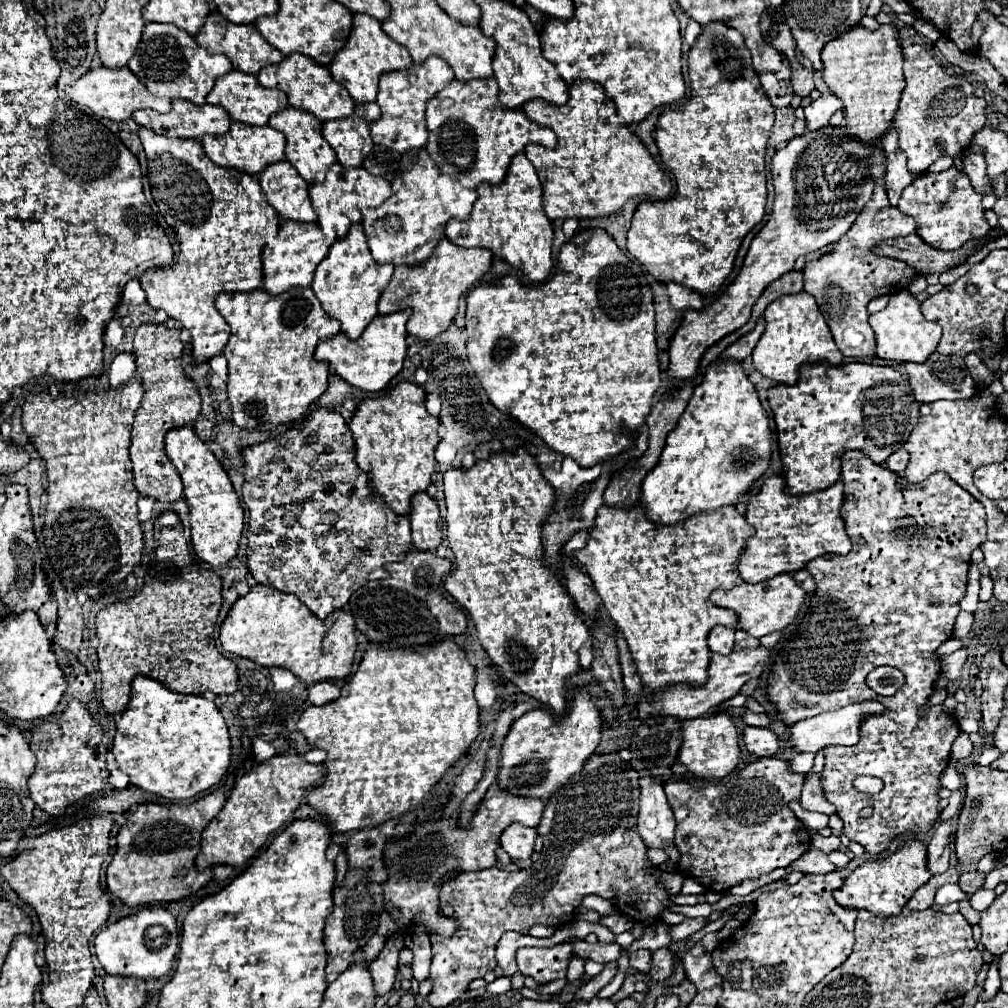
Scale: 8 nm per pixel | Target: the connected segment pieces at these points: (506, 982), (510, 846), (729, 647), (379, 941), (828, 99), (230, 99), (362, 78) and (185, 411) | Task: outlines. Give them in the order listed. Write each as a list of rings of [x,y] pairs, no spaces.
[[[508,977],[497,978],[486,987],[487,991],[493,995],[501,995],[512,989],[511,979]]]
[[[509,825],[499,839],[499,845],[509,853],[511,859],[529,859],[533,853],[533,845],[537,839],[537,831],[525,825]]]
[[[713,627],[709,637],[707,637],[707,643],[709,643],[709,649],[713,653],[721,653],[721,655],[729,655],[733,651],[733,635],[735,635],[737,627]]]
[[[373,935],[373,937],[371,937],[371,941],[369,941],[369,945],[367,945],[367,947],[363,947],[365,961],[373,961],[373,959],[381,953],[383,945],[385,945],[385,935]]]
[[[821,95],[819,99],[815,99],[809,107],[805,107],[805,119],[807,119],[807,129],[809,131],[815,131],[815,129],[821,129],[829,123],[831,115],[835,111],[841,109],[841,101],[835,97],[835,95]]]
[[[233,69],[227,75],[217,77],[213,91],[207,95],[207,103],[225,107],[233,121],[241,121],[241,123],[247,123],[247,125],[267,125],[267,121],[269,121],[269,117],[273,113],[289,107],[287,97],[285,97],[283,91],[279,91],[279,89],[265,89],[265,87],[261,87],[257,83],[255,75],[239,73],[237,69]]]
[[[355,13],[353,15],[353,29],[347,39],[347,45],[333,57],[329,71],[331,71],[333,79],[349,91],[353,101],[357,105],[363,105],[363,103],[375,101],[377,83],[379,83],[381,73],[397,71],[407,65],[411,65],[409,51],[403,45],[399,45],[397,41],[393,41],[391,37],[387,37],[381,29],[381,23],[375,17]]]
[[[145,323],[135,333],[135,357],[137,357],[137,377],[143,381],[145,397],[135,413],[133,431],[131,431],[131,461],[135,487],[141,495],[155,497],[157,501],[171,503],[181,499],[183,485],[177,469],[171,465],[165,453],[165,433],[173,427],[189,425],[197,419],[201,409],[201,397],[197,385],[185,375],[181,367],[183,343],[179,339],[181,329],[169,329],[167,325]]]

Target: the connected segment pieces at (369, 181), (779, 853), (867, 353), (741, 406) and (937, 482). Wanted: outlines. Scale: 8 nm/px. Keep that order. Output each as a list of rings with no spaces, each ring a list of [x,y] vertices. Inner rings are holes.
[[[335,163],[335,165],[331,165],[331,169],[327,171],[327,177],[325,177],[325,181],[320,183],[311,183],[309,185],[309,197],[311,199],[311,203],[317,213],[317,223],[318,217],[330,217],[329,219],[333,221],[337,221],[337,237],[339,239],[343,239],[345,235],[347,235],[347,231],[349,231],[349,227],[351,227],[351,223],[359,223],[361,221],[361,205],[373,205],[373,207],[379,207],[389,195],[391,195],[391,183],[389,181],[383,181],[383,177],[375,177],[375,175],[371,175],[371,173],[367,173],[367,169],[363,169],[363,167],[343,167],[343,165],[339,165],[339,163]]]
[[[777,757],[757,759],[721,781],[691,781],[687,775],[669,777],[663,787],[677,819],[675,845],[681,853],[681,865],[677,869],[683,869],[687,877],[699,881],[705,891],[727,893],[747,877],[759,877],[779,867],[789,867],[811,847],[809,831],[789,809],[789,801],[801,793],[803,779],[803,775],[789,771],[787,761]]]
[[[879,181],[867,209],[859,213],[847,235],[835,243],[835,251],[805,265],[805,291],[815,297],[833,339],[845,357],[873,357],[875,335],[867,323],[869,301],[879,295],[895,295],[903,291],[917,275],[917,271],[903,261],[875,255],[873,247],[885,239],[905,237],[911,233],[915,233],[913,217],[907,217],[889,205],[885,183]]]
[[[715,359],[705,369],[703,381],[695,385],[693,395],[679,417],[675,429],[667,435],[659,463],[643,481],[641,505],[647,517],[655,523],[679,523],[695,513],[713,511],[725,505],[737,505],[739,497],[767,471],[771,459],[771,431],[765,409],[761,407],[757,389],[749,383],[743,365],[735,359]]]
[[[847,451],[843,455],[843,469],[841,469],[841,481],[845,485],[845,499],[843,499],[843,507],[841,507],[841,519],[845,523],[845,529],[849,533],[849,539],[853,543],[853,549],[849,555],[837,555],[837,554],[825,554],[813,561],[807,563],[807,571],[813,575],[815,579],[815,593],[811,595],[811,603],[807,613],[803,615],[803,619],[799,621],[799,625],[795,627],[793,635],[789,635],[787,643],[783,643],[775,655],[775,661],[773,661],[773,667],[771,667],[771,673],[767,677],[767,701],[775,705],[775,711],[779,713],[777,719],[785,725],[795,725],[797,721],[801,719],[809,719],[809,717],[815,717],[819,713],[825,713],[825,711],[835,711],[835,709],[841,709],[843,705],[849,705],[849,703],[859,703],[859,701],[881,701],[885,711],[881,715],[871,715],[871,717],[865,717],[863,719],[863,725],[861,725],[861,739],[859,743],[853,746],[839,746],[831,745],[824,750],[825,763],[824,768],[821,771],[821,787],[823,787],[823,793],[827,797],[829,803],[833,803],[837,807],[837,815],[843,819],[845,827],[843,827],[843,833],[865,847],[867,853],[871,855],[877,855],[877,853],[883,853],[889,843],[897,837],[897,835],[905,835],[905,833],[927,833],[933,823],[939,819],[939,789],[943,787],[941,785],[941,773],[947,769],[949,765],[949,753],[951,753],[951,745],[953,741],[959,737],[959,725],[957,721],[953,721],[951,713],[945,713],[943,711],[943,705],[939,707],[931,707],[927,711],[925,717],[919,717],[919,707],[923,707],[929,697],[933,695],[933,687],[935,687],[935,677],[939,675],[941,671],[941,659],[935,655],[935,651],[947,641],[951,639],[953,635],[953,623],[955,623],[955,617],[959,613],[959,601],[961,597],[965,595],[965,587],[967,587],[967,571],[969,571],[969,565],[971,565],[971,553],[985,541],[985,535],[987,535],[987,523],[985,523],[985,509],[983,505],[971,497],[971,493],[967,493],[963,487],[959,487],[955,481],[951,481],[951,477],[947,473],[933,473],[929,479],[921,481],[921,483],[911,483],[911,487],[907,489],[899,489],[897,487],[897,475],[891,473],[885,465],[875,465],[865,453],[861,451]],[[931,599],[937,599],[935,605],[931,605]],[[879,665],[891,665],[891,667],[897,667],[903,675],[905,675],[905,683],[903,687],[893,695],[893,697],[881,697],[877,695],[873,689],[867,687],[865,683],[865,677],[869,671],[873,671],[875,667]],[[859,775],[871,775],[871,777],[879,777],[885,787],[875,793],[875,795],[867,795],[867,793],[861,793],[853,787],[853,781],[855,777]]]

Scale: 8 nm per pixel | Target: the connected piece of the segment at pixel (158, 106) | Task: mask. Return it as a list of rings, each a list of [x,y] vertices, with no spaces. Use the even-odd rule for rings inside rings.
[[[97,67],[81,75],[71,93],[71,101],[89,107],[99,117],[111,119],[111,121],[125,121],[131,117],[137,109],[155,109],[159,113],[167,113],[171,109],[171,99],[167,97],[153,97],[147,87],[131,73],[129,67],[123,69],[109,69],[109,67]]]

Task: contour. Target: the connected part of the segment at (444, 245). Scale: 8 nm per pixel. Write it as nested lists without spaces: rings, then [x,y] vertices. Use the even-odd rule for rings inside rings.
[[[443,237],[435,247],[435,253],[431,253],[431,257],[423,261],[423,265],[415,265],[415,269],[395,269],[391,281],[387,283],[387,289],[383,289],[379,297],[379,313],[391,313],[411,307],[413,315],[407,321],[409,335],[419,339],[433,339],[451,325],[461,295],[473,289],[475,283],[489,271],[491,259],[493,253],[489,249],[463,249]]]

